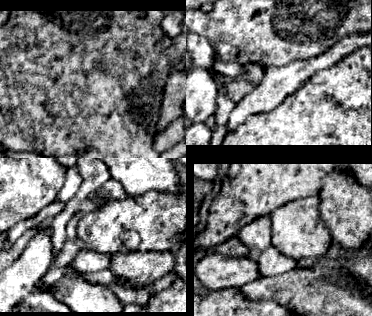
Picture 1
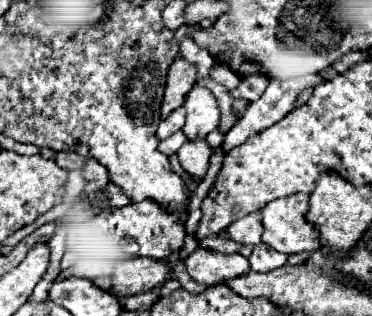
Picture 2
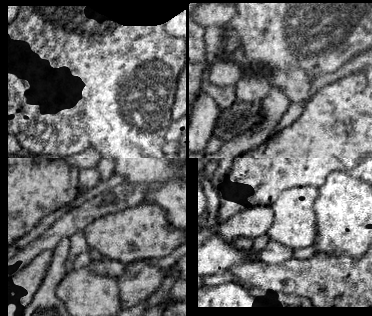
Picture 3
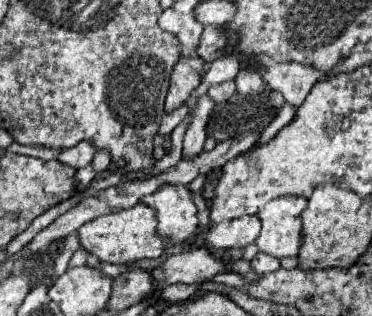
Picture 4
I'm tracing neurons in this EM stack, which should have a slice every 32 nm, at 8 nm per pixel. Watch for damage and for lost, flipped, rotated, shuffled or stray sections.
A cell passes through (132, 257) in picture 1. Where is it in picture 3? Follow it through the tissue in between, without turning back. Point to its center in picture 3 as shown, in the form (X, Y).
(141, 279)

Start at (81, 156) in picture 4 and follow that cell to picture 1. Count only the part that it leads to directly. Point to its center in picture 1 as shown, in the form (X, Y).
(68, 158)

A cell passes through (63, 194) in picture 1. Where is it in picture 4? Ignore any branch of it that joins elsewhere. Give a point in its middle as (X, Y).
(84, 177)

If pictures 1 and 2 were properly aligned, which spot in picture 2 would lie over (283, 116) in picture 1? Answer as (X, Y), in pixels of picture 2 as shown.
(285, 130)

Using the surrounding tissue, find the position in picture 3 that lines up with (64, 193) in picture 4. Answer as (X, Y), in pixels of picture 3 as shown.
(71, 192)

